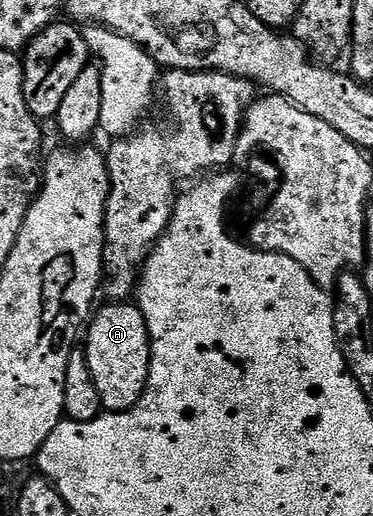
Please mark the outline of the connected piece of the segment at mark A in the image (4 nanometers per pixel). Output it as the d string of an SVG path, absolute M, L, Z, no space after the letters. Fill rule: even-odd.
M109 301L106 304L101 312L98 310L92 316L88 324L89 340L83 343L83 350L95 381L95 389L99 389L102 408L109 413L130 411L139 401L149 376L147 325L141 308L132 302Z

